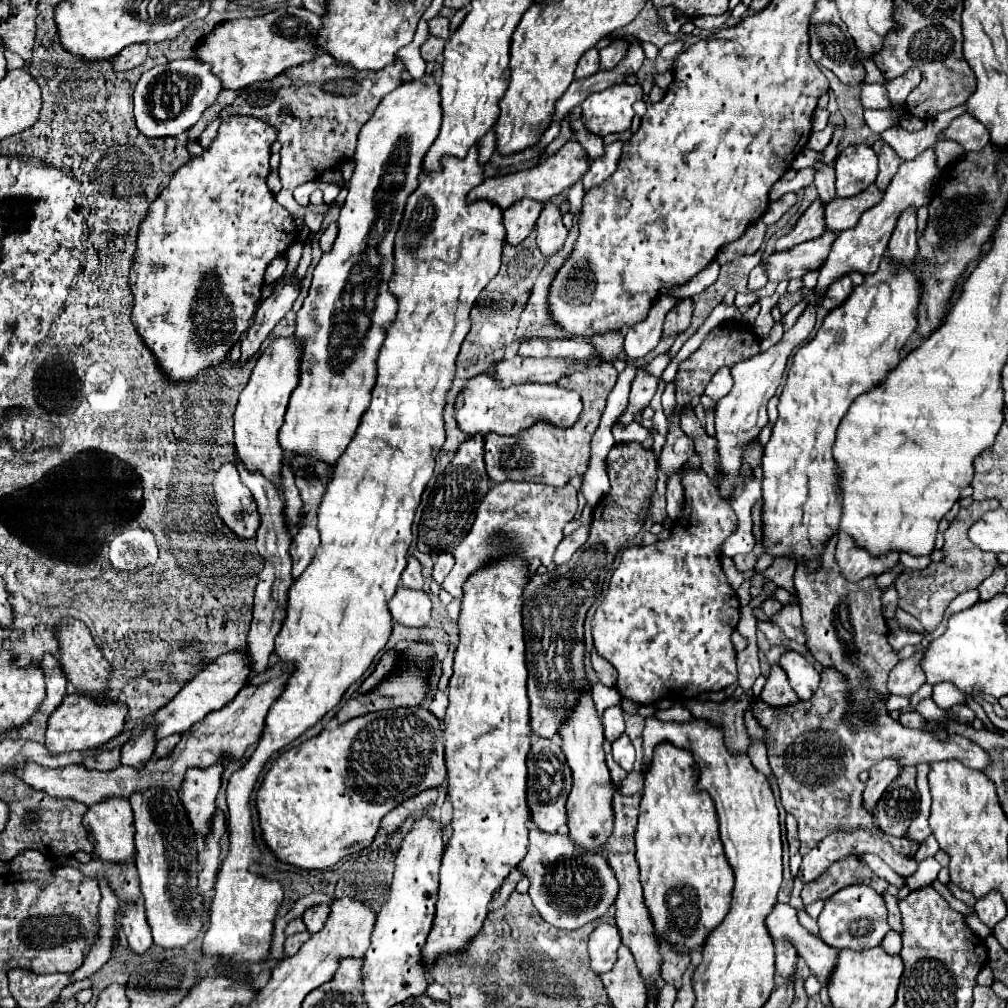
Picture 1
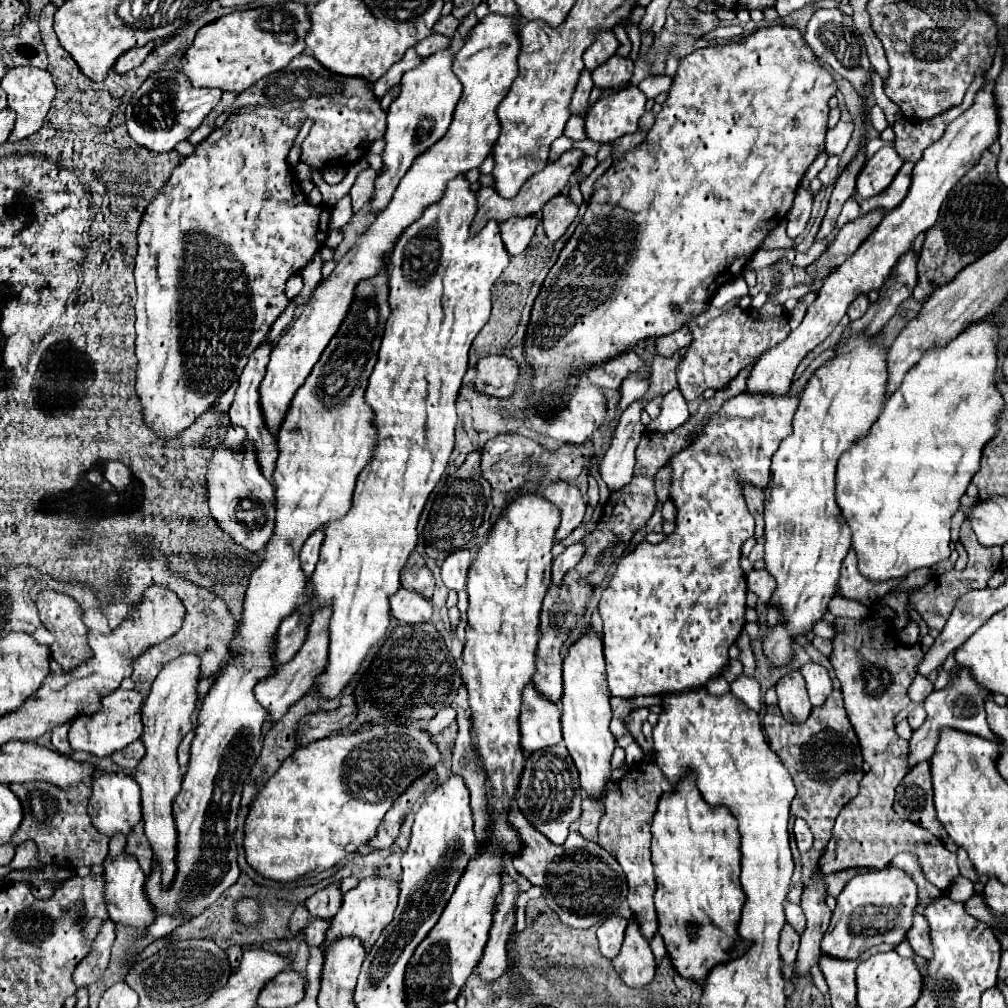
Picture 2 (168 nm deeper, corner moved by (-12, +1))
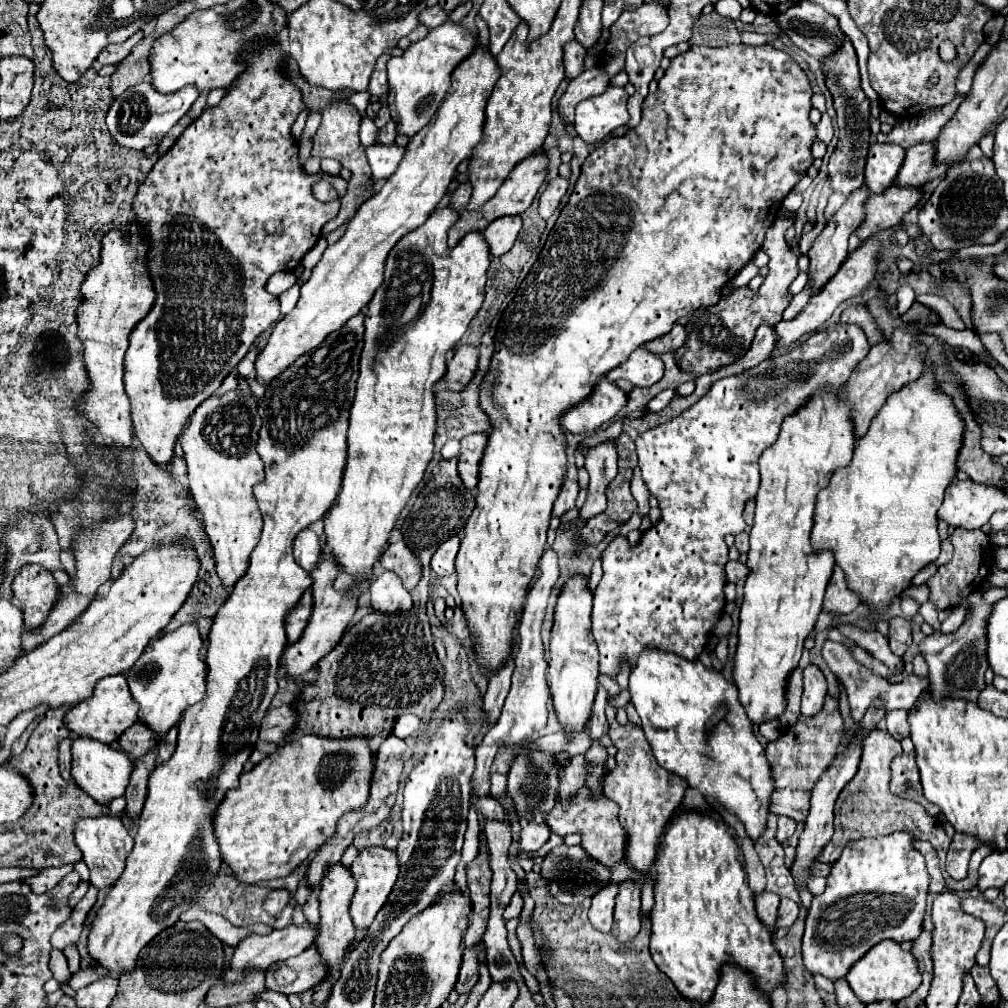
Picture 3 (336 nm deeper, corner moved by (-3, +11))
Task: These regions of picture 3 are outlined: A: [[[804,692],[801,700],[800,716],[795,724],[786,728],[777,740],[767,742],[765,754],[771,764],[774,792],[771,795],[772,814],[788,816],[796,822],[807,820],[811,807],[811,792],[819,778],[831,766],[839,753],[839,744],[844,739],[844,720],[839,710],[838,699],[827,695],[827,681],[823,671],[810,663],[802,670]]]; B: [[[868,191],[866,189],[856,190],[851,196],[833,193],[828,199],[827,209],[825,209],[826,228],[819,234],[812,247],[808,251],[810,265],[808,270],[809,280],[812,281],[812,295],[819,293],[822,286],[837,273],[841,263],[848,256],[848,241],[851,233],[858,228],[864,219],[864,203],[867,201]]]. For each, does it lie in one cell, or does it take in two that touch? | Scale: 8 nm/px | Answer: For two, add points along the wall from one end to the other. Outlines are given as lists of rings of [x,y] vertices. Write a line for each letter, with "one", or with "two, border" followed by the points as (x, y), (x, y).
A: two, border (826, 694), (819, 711), (812, 715), (800, 714)
B: two, border (847, 197), (842, 206), (827, 221)

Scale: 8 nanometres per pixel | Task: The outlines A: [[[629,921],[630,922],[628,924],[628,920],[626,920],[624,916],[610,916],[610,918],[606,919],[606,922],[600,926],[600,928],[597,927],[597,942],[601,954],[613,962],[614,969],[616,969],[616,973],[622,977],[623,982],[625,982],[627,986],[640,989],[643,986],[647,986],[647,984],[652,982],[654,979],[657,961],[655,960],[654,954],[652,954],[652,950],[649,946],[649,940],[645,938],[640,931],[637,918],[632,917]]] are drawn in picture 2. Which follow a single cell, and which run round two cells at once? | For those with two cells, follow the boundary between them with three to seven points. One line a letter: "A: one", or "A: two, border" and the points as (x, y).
A: two, border (628, 924), (623, 931), (623, 939), (619, 951), (610, 960)

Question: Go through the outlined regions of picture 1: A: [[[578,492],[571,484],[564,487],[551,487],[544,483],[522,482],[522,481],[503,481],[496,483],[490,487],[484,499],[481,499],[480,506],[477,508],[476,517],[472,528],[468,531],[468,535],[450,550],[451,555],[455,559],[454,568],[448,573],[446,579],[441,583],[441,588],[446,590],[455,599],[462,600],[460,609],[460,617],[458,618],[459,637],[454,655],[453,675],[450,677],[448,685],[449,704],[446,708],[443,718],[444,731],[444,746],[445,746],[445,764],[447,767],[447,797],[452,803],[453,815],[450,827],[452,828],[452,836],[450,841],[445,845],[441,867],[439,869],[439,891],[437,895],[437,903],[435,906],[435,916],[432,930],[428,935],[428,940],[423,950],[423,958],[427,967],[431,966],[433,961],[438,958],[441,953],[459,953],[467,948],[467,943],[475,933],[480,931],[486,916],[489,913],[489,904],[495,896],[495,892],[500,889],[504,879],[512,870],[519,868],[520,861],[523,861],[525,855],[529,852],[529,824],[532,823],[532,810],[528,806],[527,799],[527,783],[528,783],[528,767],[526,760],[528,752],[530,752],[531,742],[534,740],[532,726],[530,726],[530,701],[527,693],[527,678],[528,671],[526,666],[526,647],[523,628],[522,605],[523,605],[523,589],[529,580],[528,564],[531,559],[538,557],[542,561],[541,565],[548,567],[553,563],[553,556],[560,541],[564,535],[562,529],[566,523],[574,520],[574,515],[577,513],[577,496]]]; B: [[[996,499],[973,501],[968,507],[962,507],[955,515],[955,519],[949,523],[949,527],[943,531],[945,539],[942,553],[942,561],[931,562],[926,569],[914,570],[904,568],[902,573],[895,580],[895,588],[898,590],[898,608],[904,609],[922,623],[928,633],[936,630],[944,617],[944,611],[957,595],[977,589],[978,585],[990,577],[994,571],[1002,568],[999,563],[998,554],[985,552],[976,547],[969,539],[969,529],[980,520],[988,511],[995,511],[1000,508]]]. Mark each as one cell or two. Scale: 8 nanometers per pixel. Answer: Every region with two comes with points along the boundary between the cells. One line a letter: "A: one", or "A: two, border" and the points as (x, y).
A: two, border (529, 562), (522, 557), (512, 555), (505, 556), (478, 569), (463, 585), (462, 599)
B: one

